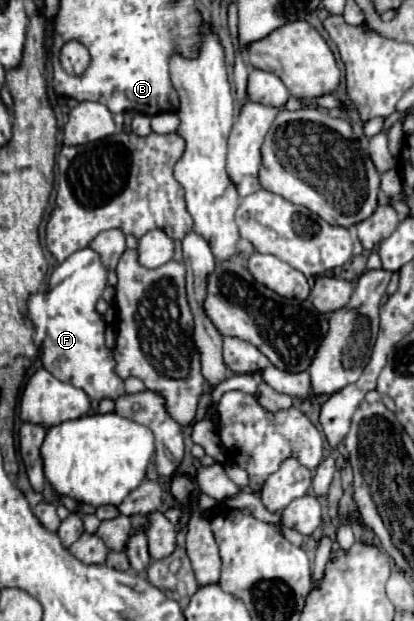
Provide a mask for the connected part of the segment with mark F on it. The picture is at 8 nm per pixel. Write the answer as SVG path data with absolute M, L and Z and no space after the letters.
M90 248L74 252L50 276L44 292L26 302L26 314L34 324L34 344L40 360L52 376L88 394L90 400L116 400L124 394L124 380L116 376L116 360L104 342L104 318L96 310L106 288L106 272L98 254Z

